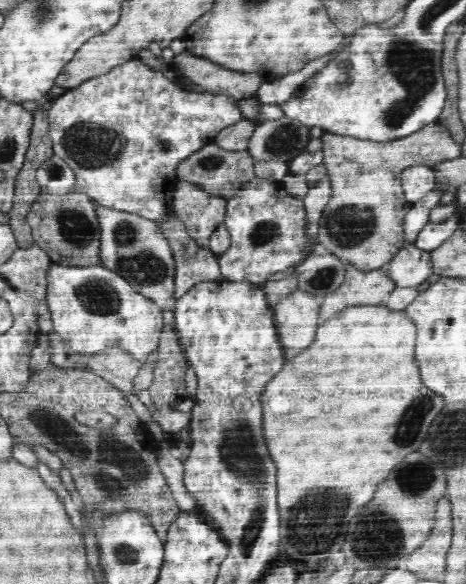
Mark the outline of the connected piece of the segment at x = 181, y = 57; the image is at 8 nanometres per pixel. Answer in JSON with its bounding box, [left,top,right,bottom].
[173,51,264,99]

